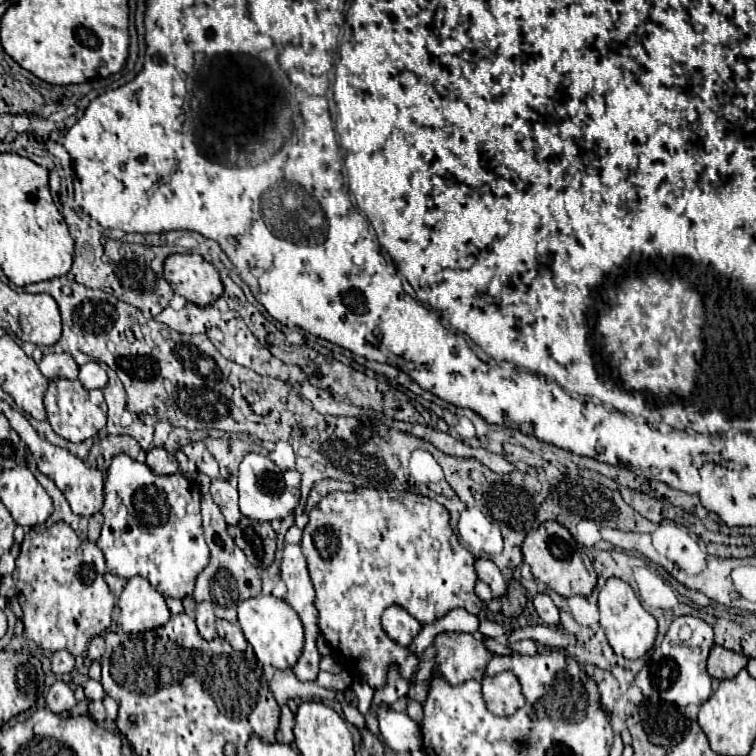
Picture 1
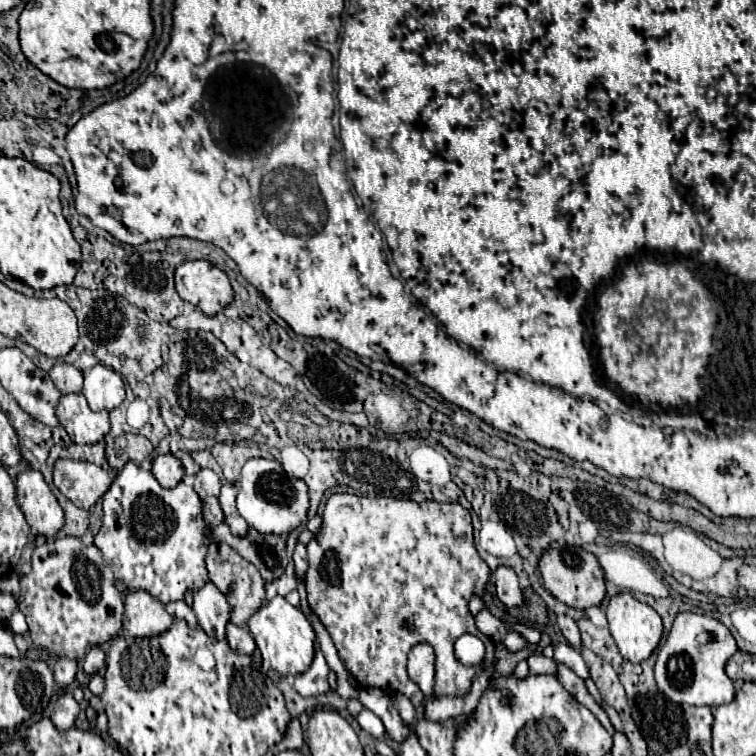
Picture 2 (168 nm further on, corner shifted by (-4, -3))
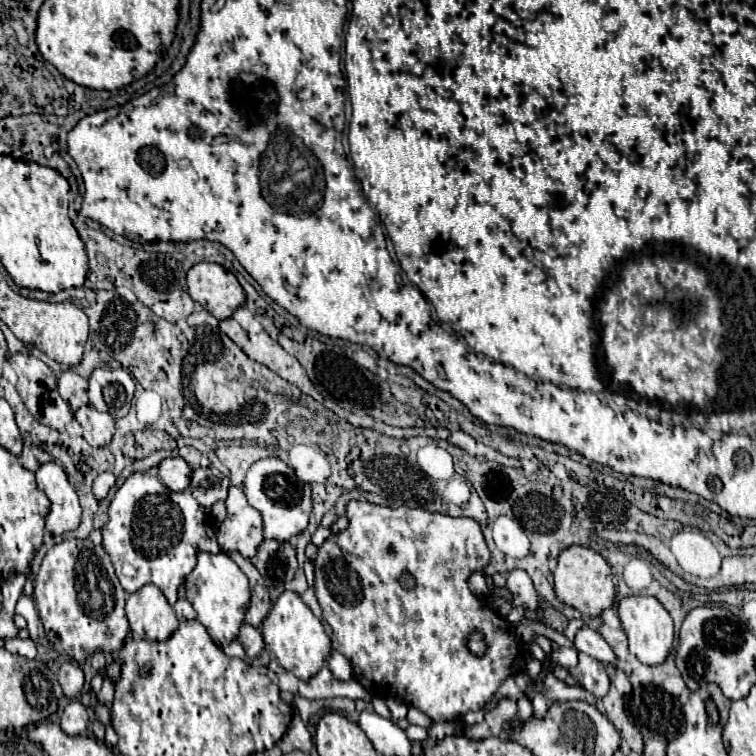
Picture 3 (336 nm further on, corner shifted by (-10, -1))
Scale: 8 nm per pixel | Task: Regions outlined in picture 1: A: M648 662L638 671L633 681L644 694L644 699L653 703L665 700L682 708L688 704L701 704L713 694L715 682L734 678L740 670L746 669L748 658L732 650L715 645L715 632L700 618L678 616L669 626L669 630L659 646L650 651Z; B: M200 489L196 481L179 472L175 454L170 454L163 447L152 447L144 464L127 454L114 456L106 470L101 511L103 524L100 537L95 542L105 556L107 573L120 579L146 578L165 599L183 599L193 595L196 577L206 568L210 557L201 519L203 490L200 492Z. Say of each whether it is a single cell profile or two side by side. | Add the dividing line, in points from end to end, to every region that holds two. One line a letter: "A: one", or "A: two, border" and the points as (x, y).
A: two, border (714, 644), (708, 652), (706, 661), (706, 671), (714, 682)
B: two, border (144, 463), (158, 475), (178, 472)

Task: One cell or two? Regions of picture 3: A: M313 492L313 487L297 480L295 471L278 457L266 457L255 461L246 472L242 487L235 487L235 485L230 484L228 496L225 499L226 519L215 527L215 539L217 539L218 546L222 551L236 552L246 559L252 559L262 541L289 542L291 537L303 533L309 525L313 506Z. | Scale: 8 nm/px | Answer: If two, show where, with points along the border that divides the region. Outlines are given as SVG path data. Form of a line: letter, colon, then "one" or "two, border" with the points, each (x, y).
A: two, border (242, 487), (247, 502), (261, 516), (264, 540)

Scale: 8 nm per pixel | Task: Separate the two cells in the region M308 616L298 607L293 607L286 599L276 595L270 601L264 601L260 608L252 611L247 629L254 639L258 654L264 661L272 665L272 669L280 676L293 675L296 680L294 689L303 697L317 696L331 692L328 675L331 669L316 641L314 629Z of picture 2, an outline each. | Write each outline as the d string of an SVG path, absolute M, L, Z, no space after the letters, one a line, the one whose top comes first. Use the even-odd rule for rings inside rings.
M276 595L270 601L264 601L260 608L252 611L247 629L254 639L258 654L272 665L280 676L300 675L310 667L314 658L316 636L308 616L298 607L293 607L286 599Z
M315 642L314 658L310 667L304 673L295 675L293 683L294 689L303 697L317 696L331 692L328 675L331 669L326 664L326 659L319 647L319 642Z

